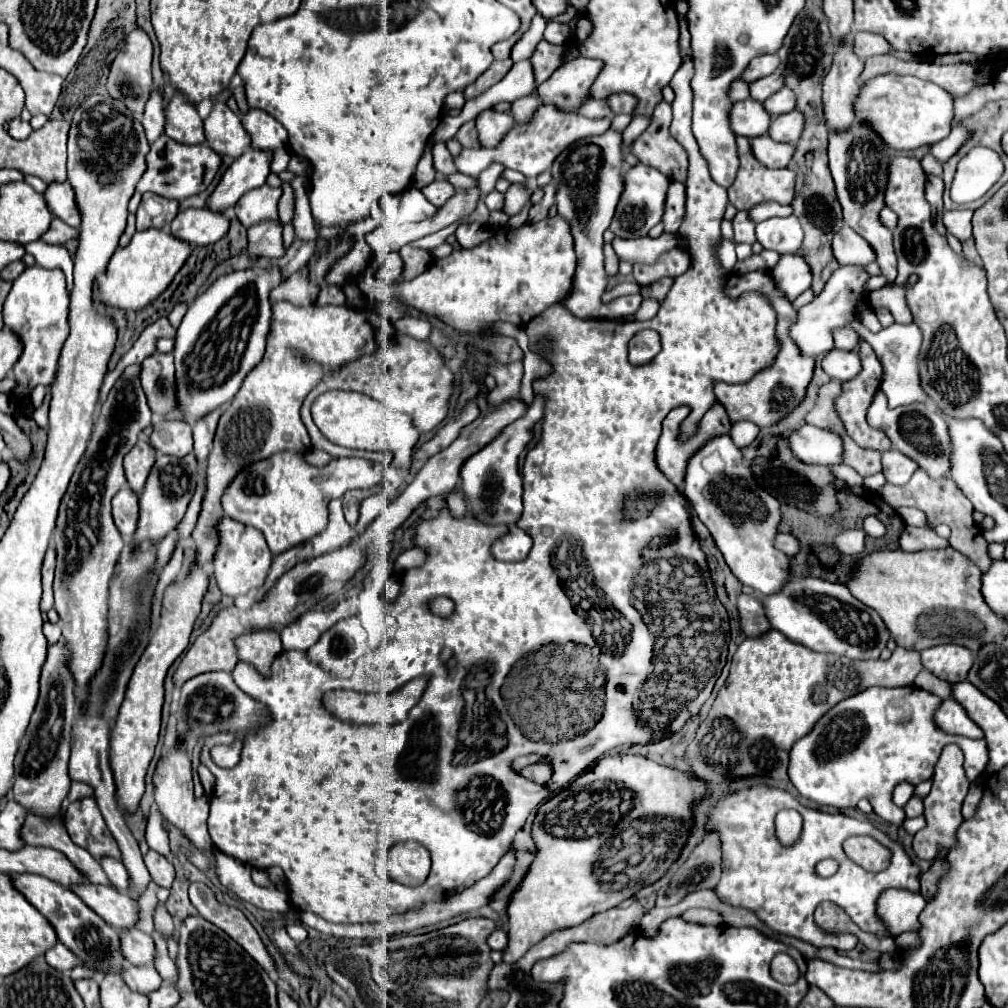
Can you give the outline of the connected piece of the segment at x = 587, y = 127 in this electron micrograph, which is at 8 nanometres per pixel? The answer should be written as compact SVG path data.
M540 105L534 119L526 125L516 123L516 127L513 127L512 131L504 137L504 141L502 141L502 145L498 145L498 149L462 149L462 153L454 159L454 163L460 173L472 175L472 177L478 177L492 163L500 163L508 169L520 171L522 175L526 175L526 179L536 179L540 173L550 169L554 159L568 145L572 145L578 139L590 137L590 135L602 135L606 129L610 129L610 123L612 123L612 117L588 119L578 113L562 113L554 105Z

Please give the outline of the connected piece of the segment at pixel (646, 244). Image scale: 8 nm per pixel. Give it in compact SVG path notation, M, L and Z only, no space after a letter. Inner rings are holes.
M662 233L660 237L652 239L652 237L640 237L640 239L614 239L612 247L618 253L620 259L628 261L628 263L656 263L658 257L666 251L670 251L672 247L678 245L678 237L672 233Z

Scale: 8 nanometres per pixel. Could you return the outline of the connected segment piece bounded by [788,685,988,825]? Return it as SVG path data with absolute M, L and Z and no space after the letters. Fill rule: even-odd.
M914 685L894 687L894 689L868 687L866 691L840 701L834 709L830 709L830 713L826 713L818 721L818 725L812 729L812 733L802 737L802 741L798 741L794 745L794 749L790 751L790 767L788 767L790 781L800 791L802 797L812 799L818 805L856 807L856 803L860 799L868 799L878 817L886 819L888 823L902 825L904 811L900 807L896 807L892 801L894 787L902 781L918 785L922 781L932 779L934 765L936 765L944 745L958 743L962 747L962 751L966 755L964 771L970 781L976 781L984 773L986 763L988 763L988 749L986 749L984 739L968 739L962 735L948 735L942 729L938 729L938 725L934 723L934 713L940 707L940 703L942 703L942 699L938 695L918 689Z

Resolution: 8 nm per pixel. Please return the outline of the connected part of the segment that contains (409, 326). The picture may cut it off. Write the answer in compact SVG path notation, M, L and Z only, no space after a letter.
M406 317L402 321L396 321L394 327L410 337L418 337L418 339L428 339L430 331L432 331L432 323L426 319L416 319L416 317Z

